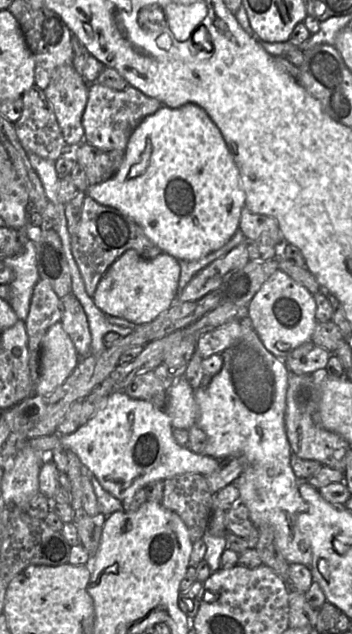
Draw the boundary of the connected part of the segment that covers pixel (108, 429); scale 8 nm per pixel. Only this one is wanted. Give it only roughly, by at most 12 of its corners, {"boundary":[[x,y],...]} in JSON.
{"boundary":[[111,394],[64,449],[115,498],[219,460],[151,403]]}

